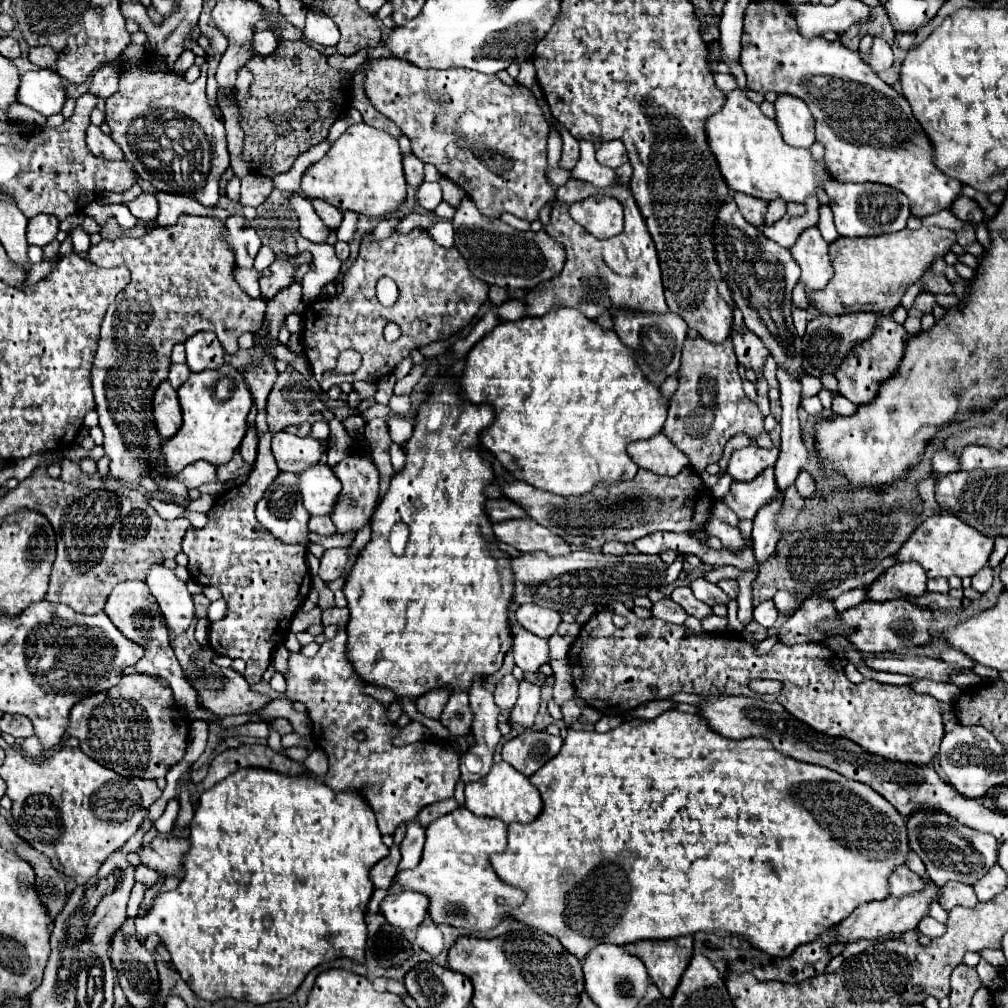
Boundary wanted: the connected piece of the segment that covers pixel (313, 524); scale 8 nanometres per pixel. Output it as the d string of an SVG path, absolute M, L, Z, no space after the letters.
M312 516L308 522L308 530L316 532L320 536L332 536L336 534L336 528L328 516Z

